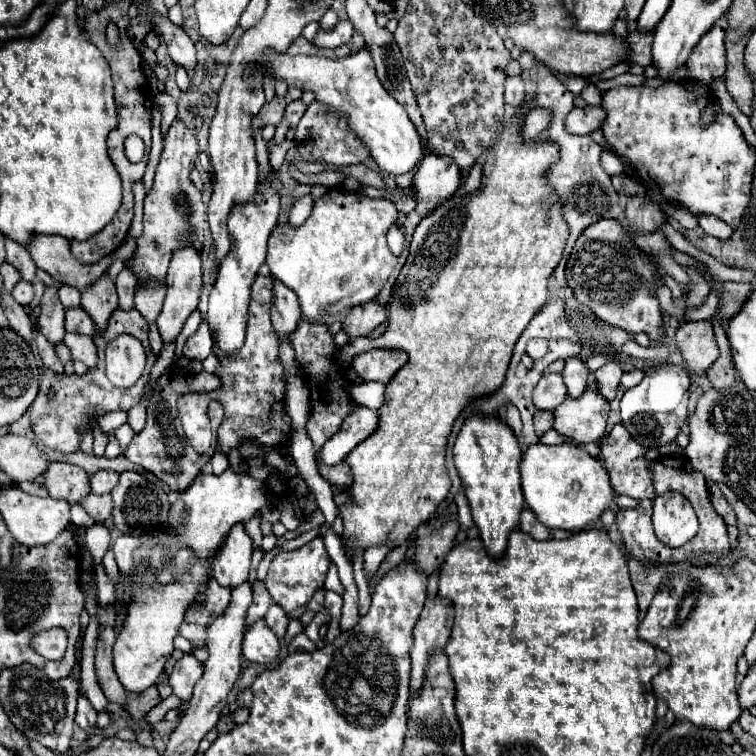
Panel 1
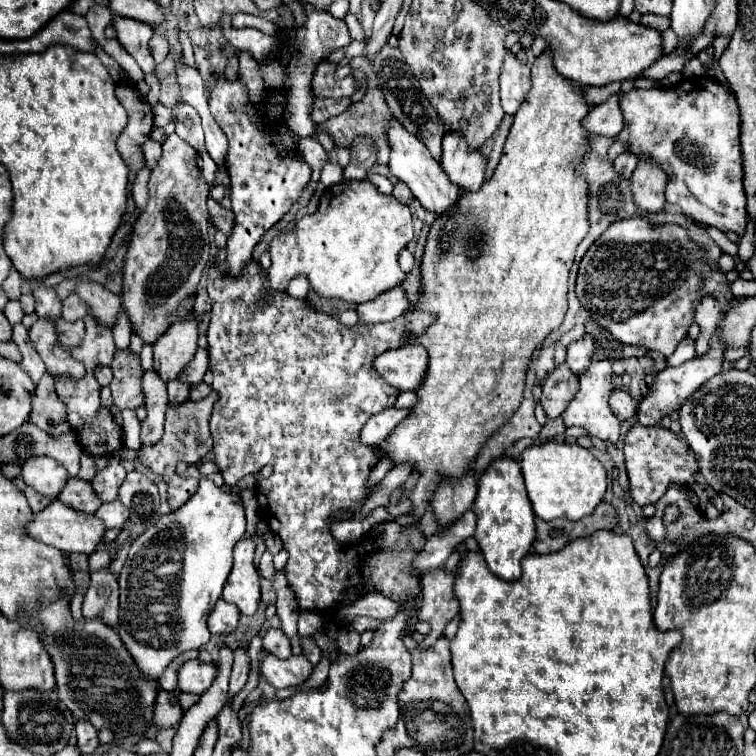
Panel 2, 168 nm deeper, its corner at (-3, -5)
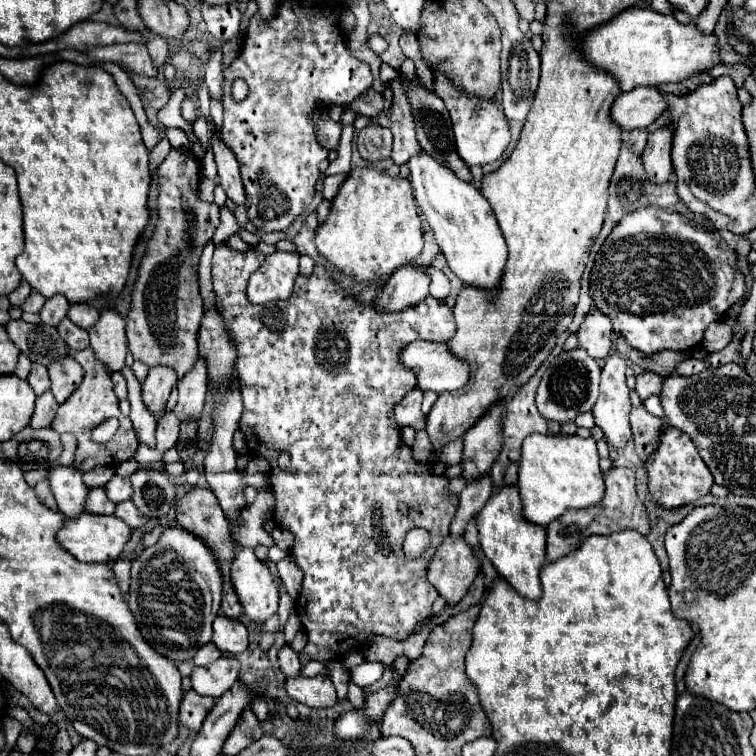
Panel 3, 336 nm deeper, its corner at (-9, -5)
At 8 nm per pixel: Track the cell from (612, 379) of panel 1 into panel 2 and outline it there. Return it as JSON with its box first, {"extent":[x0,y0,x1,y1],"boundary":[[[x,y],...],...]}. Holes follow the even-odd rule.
{"extent":[609,391,637,421],"boundary":[[[613,391],[609,405],[611,405],[611,411],[615,413],[615,417],[621,421],[629,421],[629,419],[637,417],[637,401],[625,391]]]}

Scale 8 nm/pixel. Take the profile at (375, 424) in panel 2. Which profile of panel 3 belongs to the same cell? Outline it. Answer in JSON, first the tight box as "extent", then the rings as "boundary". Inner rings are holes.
{"extent":[391,389,425,431],"boundary":[[[413,389],[407,397],[403,397],[395,405],[395,411],[393,411],[391,419],[397,423],[399,429],[413,427],[415,431],[419,431],[419,429],[425,427],[425,415],[421,411],[421,399],[423,399],[423,391]]]}

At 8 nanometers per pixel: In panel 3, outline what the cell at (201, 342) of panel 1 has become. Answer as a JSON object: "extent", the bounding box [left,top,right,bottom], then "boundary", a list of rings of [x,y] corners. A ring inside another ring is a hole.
{"extent":[175,357,209,419],"boundary":[[[199,357],[195,361],[193,369],[177,385],[179,401],[177,401],[175,413],[179,415],[179,419],[201,415],[201,409],[203,409],[203,403],[205,403],[205,397],[207,397],[207,389],[209,389],[207,365],[203,361],[205,359]]]}

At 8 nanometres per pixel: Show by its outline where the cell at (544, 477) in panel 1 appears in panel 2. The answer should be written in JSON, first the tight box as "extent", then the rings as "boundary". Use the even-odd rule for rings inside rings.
{"extent":[521,441,607,521],"boundary":[[[545,441],[527,447],[521,455],[521,473],[533,505],[533,513],[545,521],[557,517],[577,521],[591,515],[607,489],[605,467],[591,455],[589,449],[577,443]]]}

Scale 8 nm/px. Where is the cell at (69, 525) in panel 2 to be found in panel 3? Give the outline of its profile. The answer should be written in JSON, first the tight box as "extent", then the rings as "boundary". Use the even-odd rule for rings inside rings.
{"extent":[55,511,131,563],"boundary":[[[87,511],[79,513],[79,517],[75,517],[75,519],[67,519],[55,535],[57,543],[63,549],[67,549],[71,555],[75,555],[79,561],[93,561],[93,563],[107,563],[111,559],[117,559],[129,537],[131,537],[131,529],[121,519],[115,519],[115,515],[111,515],[111,517],[93,515]]]}

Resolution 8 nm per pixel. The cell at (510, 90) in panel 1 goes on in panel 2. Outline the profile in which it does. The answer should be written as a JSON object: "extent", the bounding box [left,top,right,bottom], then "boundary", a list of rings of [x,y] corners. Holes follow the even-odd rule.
{"extent":[501,49,531,115],"boundary":[[[509,49],[505,53],[505,63],[501,69],[501,105],[507,115],[515,115],[525,95],[531,89],[531,69],[527,63],[521,63],[517,55]]]}

